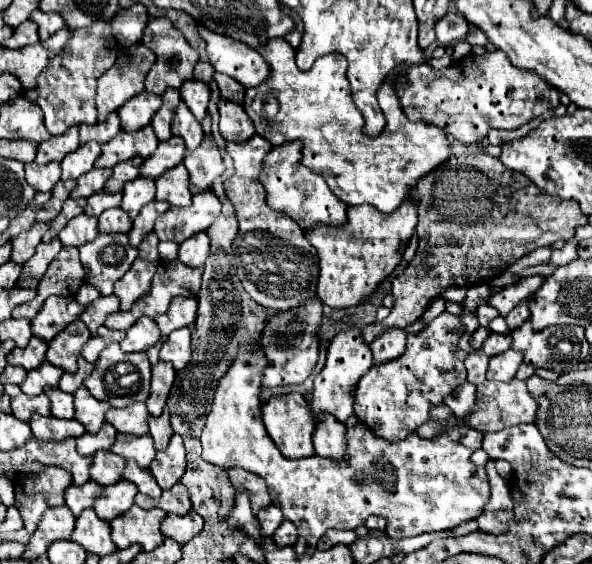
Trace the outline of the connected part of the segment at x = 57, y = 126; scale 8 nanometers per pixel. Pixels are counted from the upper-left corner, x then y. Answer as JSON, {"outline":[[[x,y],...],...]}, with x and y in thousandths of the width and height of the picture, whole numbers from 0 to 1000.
{"outline":[[[176,37],[139,51],[118,51],[118,62],[122,66],[108,80],[105,94],[84,108],[84,115],[64,133],[61,144],[64,176],[57,183],[74,197],[78,229],[84,229],[88,239],[105,239],[125,222],[162,218],[162,144],[193,115],[193,101],[199,94],[199,76],[186,59],[186,44]]]}

